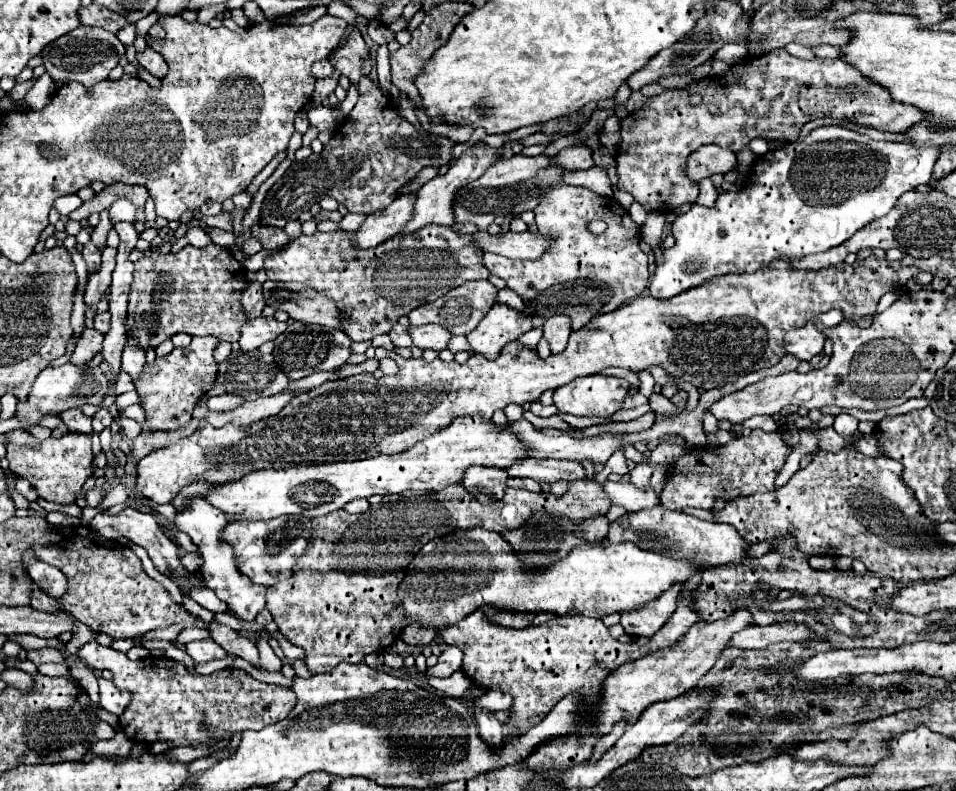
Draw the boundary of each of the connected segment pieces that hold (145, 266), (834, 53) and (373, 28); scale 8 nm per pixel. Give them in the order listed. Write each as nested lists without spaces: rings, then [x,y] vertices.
[[[186,245],[176,255],[158,255],[144,257],[134,265],[134,281],[128,293],[128,325],[130,337],[138,343],[140,349],[156,349],[162,341],[170,339],[176,333],[188,335],[216,335],[220,341],[238,341],[240,325],[246,319],[240,307],[240,293],[246,289],[246,271],[232,257],[230,249],[220,245],[206,245],[202,249]]]
[[[818,45],[818,47],[810,47],[814,51],[816,57],[840,57],[842,49],[840,47],[830,47],[830,45]]]
[[[370,21],[368,23],[368,35],[378,45],[386,45],[386,43],[390,43],[394,39],[394,33],[388,31],[388,27],[384,23],[380,23],[380,21]]]

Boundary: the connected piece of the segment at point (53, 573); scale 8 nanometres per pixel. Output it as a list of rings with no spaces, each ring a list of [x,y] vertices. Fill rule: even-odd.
[[[26,549],[22,555],[22,563],[28,569],[28,575],[32,577],[32,581],[50,597],[58,599],[64,595],[66,591],[66,577],[60,569],[44,563],[34,549]]]

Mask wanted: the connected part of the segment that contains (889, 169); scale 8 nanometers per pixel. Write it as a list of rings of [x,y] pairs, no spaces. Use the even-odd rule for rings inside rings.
[[[818,127],[804,141],[786,143],[758,157],[740,193],[722,193],[714,207],[694,203],[688,213],[678,215],[672,225],[676,243],[672,249],[664,249],[664,259],[656,265],[650,281],[650,295],[656,299],[670,299],[718,275],[750,273],[780,257],[804,257],[832,249],[870,221],[886,215],[902,193],[912,191],[916,185],[930,183],[938,157],[940,147],[916,149],[906,143],[874,141],[846,127]]]

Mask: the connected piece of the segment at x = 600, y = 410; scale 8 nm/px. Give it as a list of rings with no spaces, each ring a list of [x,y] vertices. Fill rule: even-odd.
[[[592,375],[554,391],[554,405],[560,413],[578,417],[610,417],[622,405],[630,383],[624,379]]]

